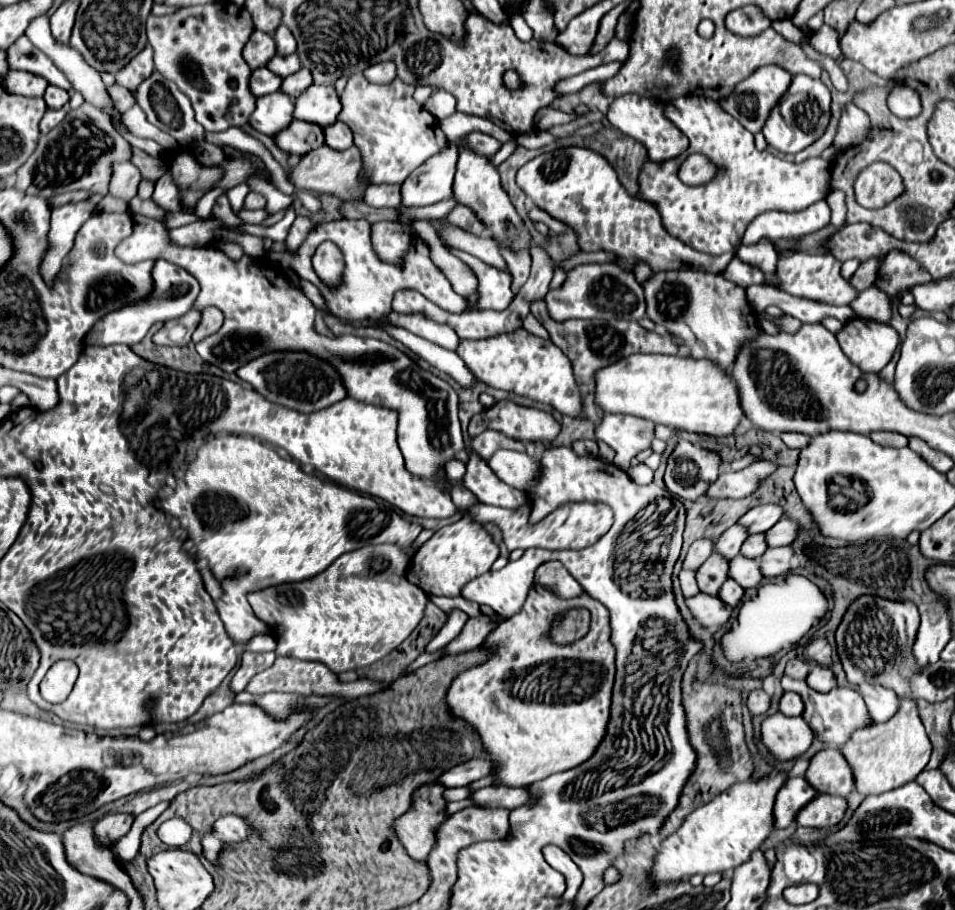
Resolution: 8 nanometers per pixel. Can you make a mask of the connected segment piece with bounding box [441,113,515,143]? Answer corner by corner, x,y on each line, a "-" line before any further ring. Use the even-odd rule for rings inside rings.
455,113
455,115
447,117
447,119
443,119
441,121
441,129
445,131
445,137
451,143
459,141
463,135
473,133
473,131
487,133
487,135
495,137
499,143
507,143
507,141
513,141
515,139
509,131
497,127
489,119
483,119
483,117
477,117
477,115
465,115
465,113

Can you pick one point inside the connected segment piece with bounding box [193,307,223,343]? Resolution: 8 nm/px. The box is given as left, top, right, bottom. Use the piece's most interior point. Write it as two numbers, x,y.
212,319

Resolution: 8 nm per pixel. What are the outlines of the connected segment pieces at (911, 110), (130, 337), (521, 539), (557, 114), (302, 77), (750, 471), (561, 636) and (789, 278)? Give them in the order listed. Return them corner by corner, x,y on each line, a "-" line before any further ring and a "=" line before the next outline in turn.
895,87
889,95
889,107
901,119
917,117
921,113
921,99
911,87
=
169,261
155,263
153,279
155,279
155,289
153,289
149,299
127,305
119,311
113,311
111,315
105,315
99,323
95,323
95,327
87,335
87,343
99,343
99,345
115,345
115,343
135,345
135,343
141,343
153,323
169,321
169,319
185,315
199,295
199,281
183,267
177,267
=
569,503
567,507
559,507
549,515
549,519
543,519
537,525
529,525
527,521
527,509
503,509
493,505
477,505
471,509
471,515
481,523
497,523
503,531
505,545
509,551
515,549
529,549
529,547
541,547
549,551
557,549
585,549
599,541
613,525
613,511
603,503
=
545,107
545,109
539,109
539,111
537,111
537,115
535,115
535,125
537,125
539,129
549,129
549,127
553,127
553,125
557,125
557,123
569,123
569,121
573,121
575,117
577,117
575,113
573,113
573,115
567,115
567,113
563,113
563,111
=
299,69
297,73
293,73
293,75
289,75
289,77
283,79
281,89
283,89
283,93
287,93
291,99
297,99
311,83
313,83
313,81
311,81
311,73
309,73
307,69
=
757,461
737,473
721,473
715,483
709,485
707,489
707,499
727,499
727,497
747,497
751,495
759,481
769,477
775,471
775,465
769,461
=
571,609
567,613
567,619
563,619
559,625
551,629
551,637
559,645
571,643
589,631
589,621
591,621
591,615
587,609
=
791,253
789,257
781,257
777,261
777,269
775,269
777,289
797,297
823,299
825,303
835,303
835,305
849,305
859,297
859,291
839,275
839,269
841,269
841,263
831,255

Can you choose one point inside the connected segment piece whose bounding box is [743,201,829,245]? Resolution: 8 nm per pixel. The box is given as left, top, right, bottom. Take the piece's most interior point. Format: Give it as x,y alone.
774,225

